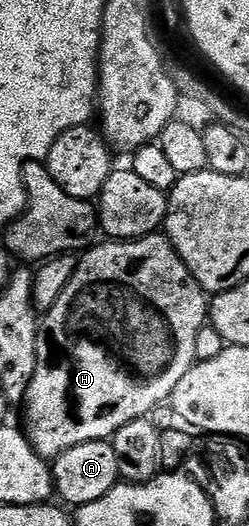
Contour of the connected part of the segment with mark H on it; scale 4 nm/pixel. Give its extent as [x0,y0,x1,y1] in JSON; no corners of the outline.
[21,234,209,458]

